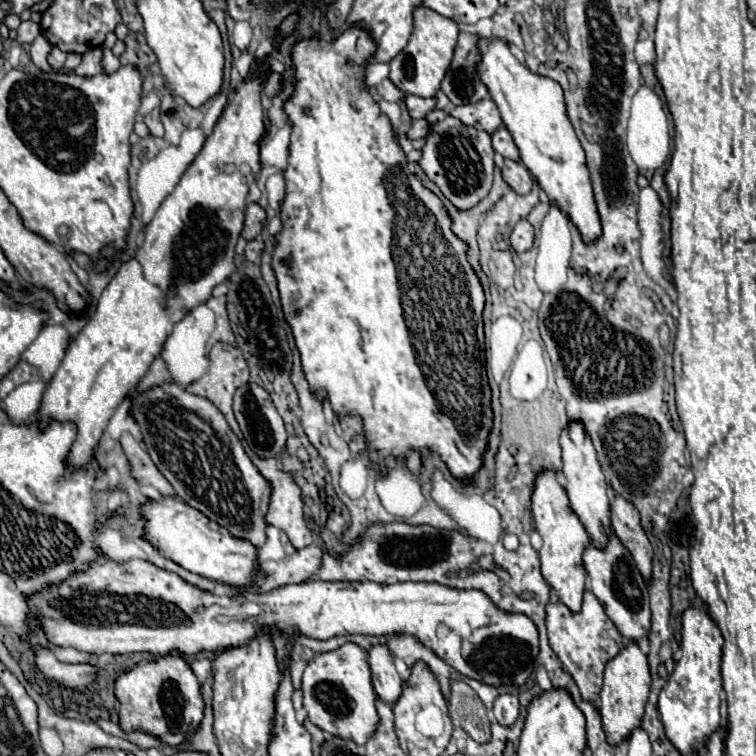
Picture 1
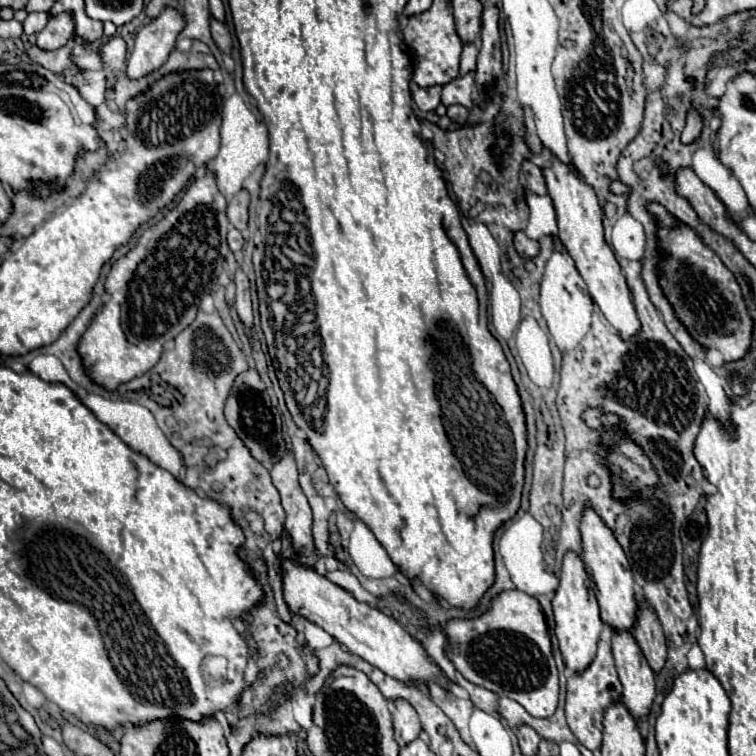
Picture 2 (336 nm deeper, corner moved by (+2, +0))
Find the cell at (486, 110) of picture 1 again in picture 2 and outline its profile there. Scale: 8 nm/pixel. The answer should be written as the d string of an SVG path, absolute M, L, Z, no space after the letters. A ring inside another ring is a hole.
M468 72L464 76L454 78L452 82L448 82L446 86L442 86L442 104L450 106L450 104L462 104L466 108L474 106L474 72Z

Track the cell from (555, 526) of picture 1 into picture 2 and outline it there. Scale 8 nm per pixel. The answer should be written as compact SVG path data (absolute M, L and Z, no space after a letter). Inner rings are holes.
M568 552L562 562L562 576L560 576L560 586L556 590L556 596L552 600L554 608L554 620L556 620L556 638L560 644L560 652L564 658L564 664L574 672L586 670L590 662L594 660L596 654L596 644L600 640L600 632L604 628L600 614L598 614L598 602L594 596L592 582L584 570L584 562L578 554Z

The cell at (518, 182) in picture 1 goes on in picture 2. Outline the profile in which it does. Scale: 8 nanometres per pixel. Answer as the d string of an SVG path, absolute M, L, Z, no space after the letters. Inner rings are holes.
M524 160L522 162L522 174L526 178L526 186L530 192L534 192L534 194L546 194L548 192L544 176L542 176L542 168L538 168L530 160Z

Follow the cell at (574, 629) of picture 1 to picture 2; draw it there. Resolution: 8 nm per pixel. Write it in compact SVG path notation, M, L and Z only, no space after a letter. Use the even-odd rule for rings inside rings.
M602 638L598 642L598 654L594 662L584 670L582 674L574 674L574 678L568 680L568 694L566 694L566 720L572 730L572 734L578 738L582 746L588 750L598 750L602 746L602 718L604 710L612 706L614 702L620 702L622 696L622 684L618 680L614 658L612 658L612 646L610 638Z

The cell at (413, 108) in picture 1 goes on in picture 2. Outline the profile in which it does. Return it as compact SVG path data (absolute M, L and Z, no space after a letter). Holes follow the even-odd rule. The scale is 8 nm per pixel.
M430 86L430 88L416 88L412 92L412 98L416 102L416 106L424 112L436 110L436 106L440 104L440 86Z

